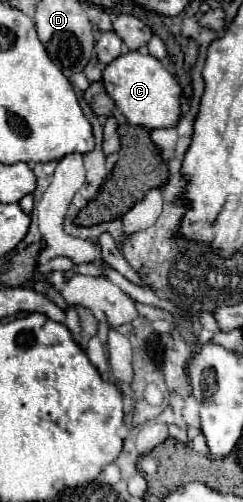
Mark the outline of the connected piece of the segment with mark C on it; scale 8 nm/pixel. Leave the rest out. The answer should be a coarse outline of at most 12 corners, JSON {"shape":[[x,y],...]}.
{"shape":[[130,51],[102,81],[130,125],[176,127],[182,87],[156,57]]}

